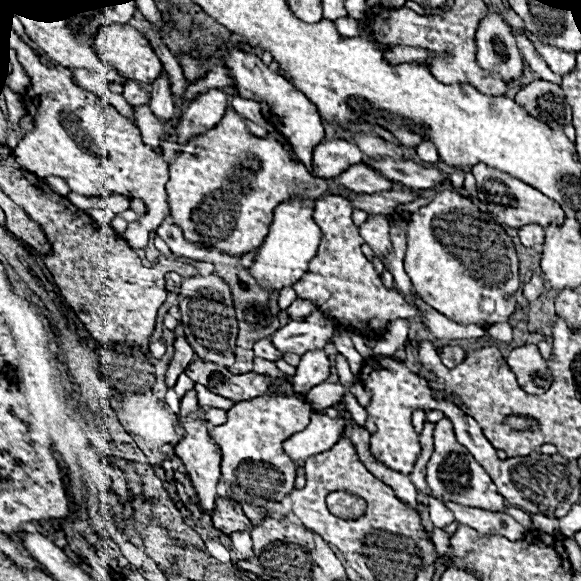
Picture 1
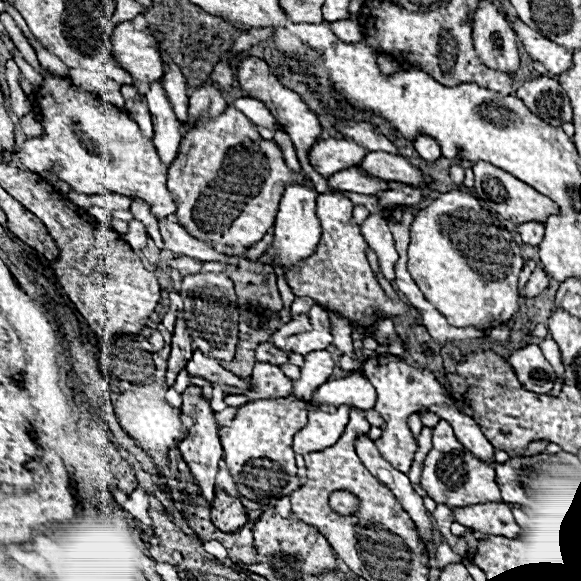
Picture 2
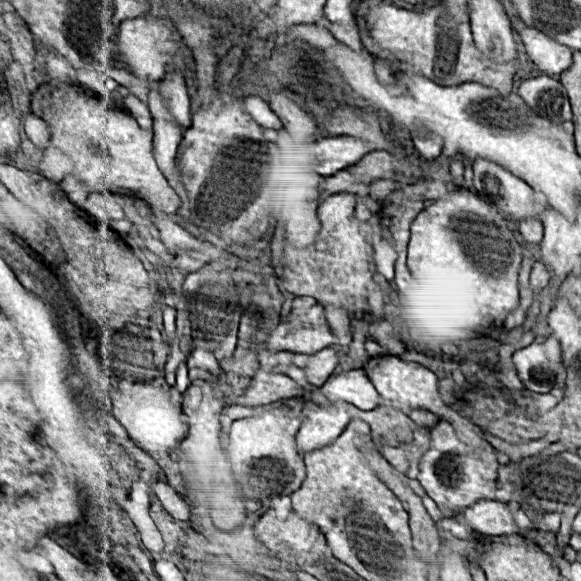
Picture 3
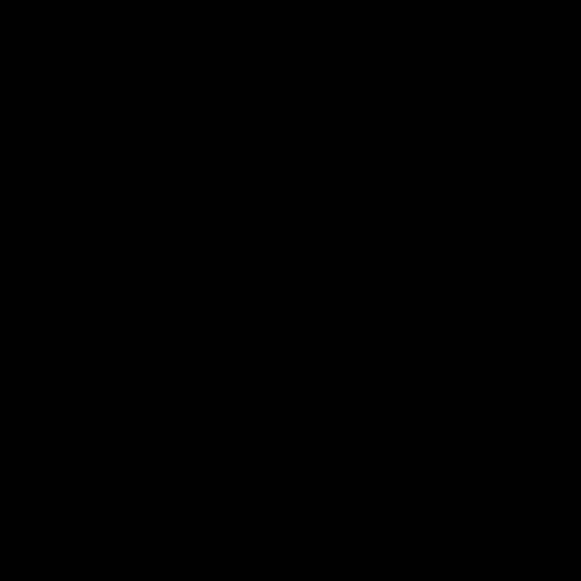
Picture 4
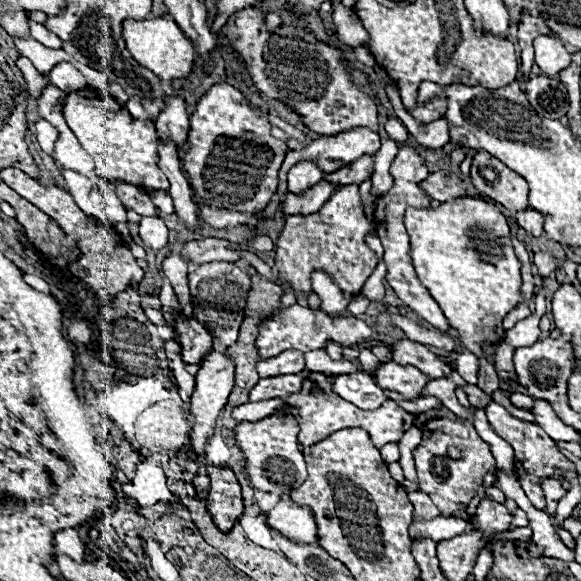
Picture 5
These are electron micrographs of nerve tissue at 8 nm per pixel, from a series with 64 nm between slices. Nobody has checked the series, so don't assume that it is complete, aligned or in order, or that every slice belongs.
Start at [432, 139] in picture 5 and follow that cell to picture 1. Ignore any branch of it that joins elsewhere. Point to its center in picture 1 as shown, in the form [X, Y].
[426, 152]

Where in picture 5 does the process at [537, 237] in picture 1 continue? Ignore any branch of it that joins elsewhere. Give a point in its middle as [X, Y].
[531, 222]

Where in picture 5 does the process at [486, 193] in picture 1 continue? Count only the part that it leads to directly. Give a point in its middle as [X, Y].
[493, 178]

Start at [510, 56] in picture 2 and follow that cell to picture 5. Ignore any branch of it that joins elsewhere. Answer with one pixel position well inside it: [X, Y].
[483, 1]

